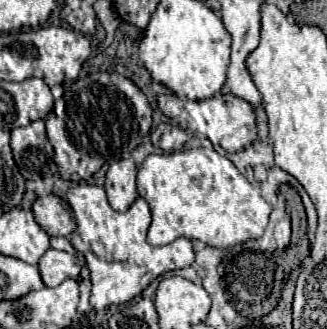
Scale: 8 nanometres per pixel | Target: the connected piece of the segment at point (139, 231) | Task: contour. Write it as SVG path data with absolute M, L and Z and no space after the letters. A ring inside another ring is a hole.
M78 183L68 189L66 201L72 207L74 219L78 223L76 231L70 235L70 243L86 259L92 281L90 305L98 311L106 309L108 305L128 303L140 295L158 275L174 269L184 269L194 263L194 249L190 239L182 237L162 247L152 247L146 241L150 227L150 207L142 197L138 197L128 211L118 213L108 205L104 187Z

